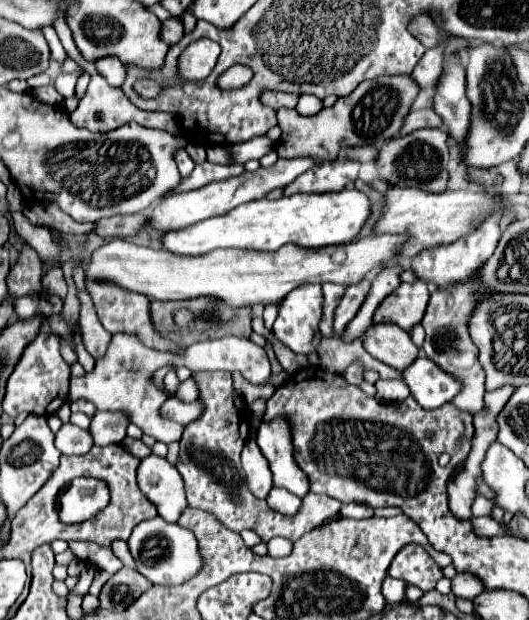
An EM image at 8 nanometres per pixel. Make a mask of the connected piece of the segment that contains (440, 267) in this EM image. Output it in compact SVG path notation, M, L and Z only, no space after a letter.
M490 215L488 219L478 223L476 231L468 233L466 237L460 237L460 239L446 243L446 245L436 245L436 247L424 249L422 253L418 253L412 259L412 271L416 273L418 279L436 281L438 287L448 287L454 281L462 281L462 279L474 275L476 269L484 263L484 259L488 259L492 255L492 251L496 249L496 243L500 239L498 221L500 221L500 215Z

